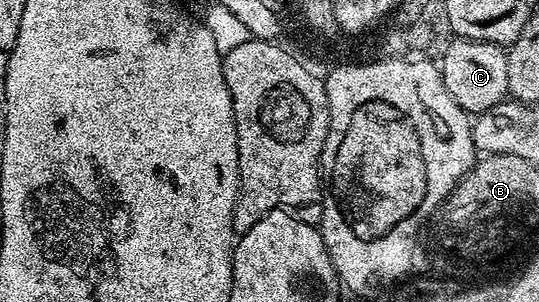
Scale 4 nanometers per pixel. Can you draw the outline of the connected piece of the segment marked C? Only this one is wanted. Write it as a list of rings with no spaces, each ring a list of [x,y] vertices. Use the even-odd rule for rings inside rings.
[[[456,37],[444,51],[438,66],[444,75],[450,97],[454,97],[454,101],[458,101],[460,108],[467,111],[469,116],[475,117],[509,98],[506,81],[507,60],[508,56],[501,44]]]

